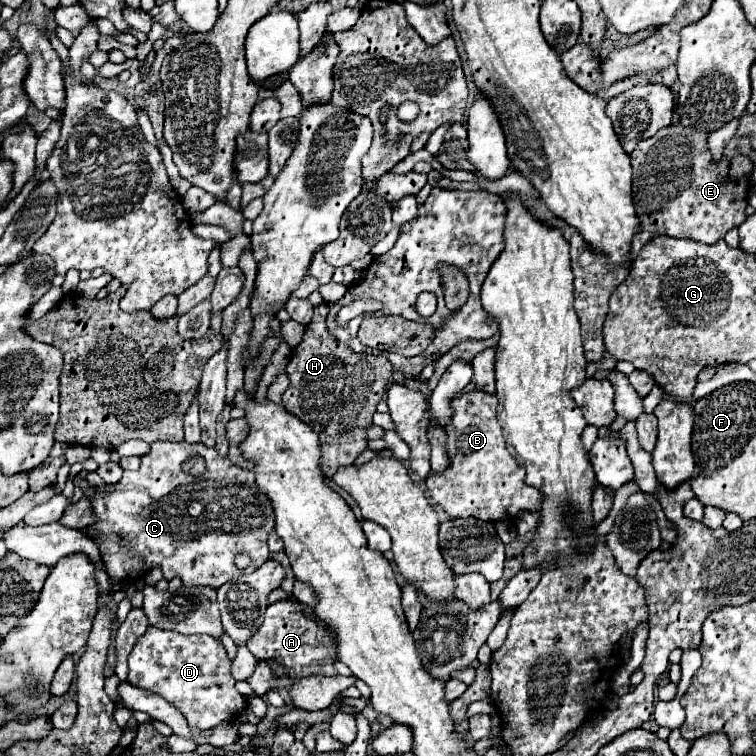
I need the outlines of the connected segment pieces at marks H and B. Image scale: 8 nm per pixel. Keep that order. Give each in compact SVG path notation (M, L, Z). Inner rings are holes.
M328 304L314 308L314 318L306 326L302 342L294 348L286 374L290 386L282 396L282 404L304 424L308 424L320 438L320 466L324 476L332 478L342 466L354 464L366 448L366 428L372 424L372 414L392 382L392 364L386 356L354 354L348 346L340 344L326 328Z
M474 390L452 400L454 416L446 428L450 466L444 474L428 476L428 492L452 518L478 518L486 522L514 522L520 510L538 512L542 494L524 482L524 470L508 454L502 428L496 422L496 396ZM442 490L450 504L442 504Z

